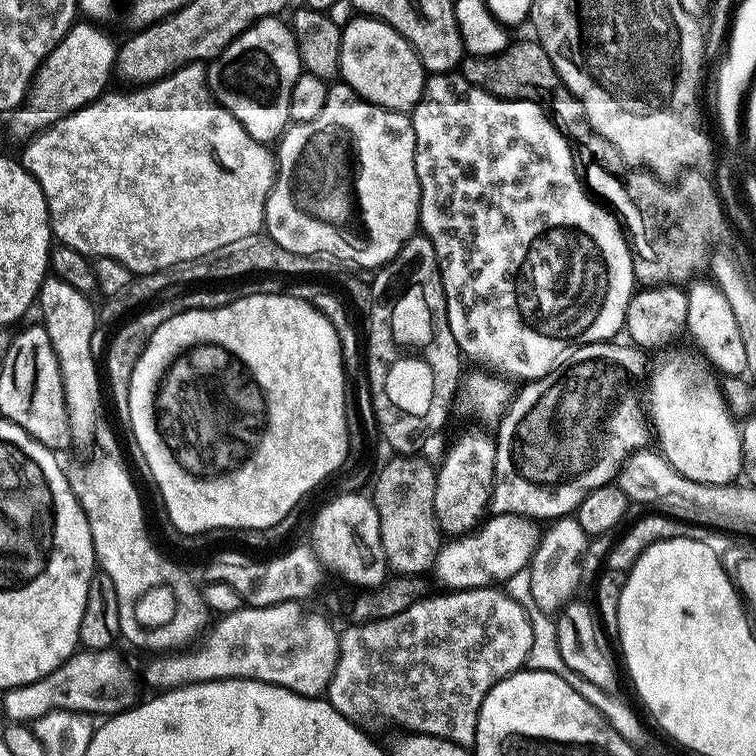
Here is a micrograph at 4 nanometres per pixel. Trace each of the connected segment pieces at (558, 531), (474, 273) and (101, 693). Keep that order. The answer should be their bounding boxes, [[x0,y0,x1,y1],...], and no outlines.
[[527,518,590,614],[411,71,636,382],[3,647,138,722]]

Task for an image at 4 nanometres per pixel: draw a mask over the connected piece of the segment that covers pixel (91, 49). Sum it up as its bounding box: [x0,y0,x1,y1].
[10,22,118,142]

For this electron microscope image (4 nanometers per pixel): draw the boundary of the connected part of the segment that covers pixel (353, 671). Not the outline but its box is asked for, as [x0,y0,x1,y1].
[326,587,532,749]

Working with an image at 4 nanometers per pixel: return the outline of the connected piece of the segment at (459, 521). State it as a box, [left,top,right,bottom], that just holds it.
[434,432,496,538]

